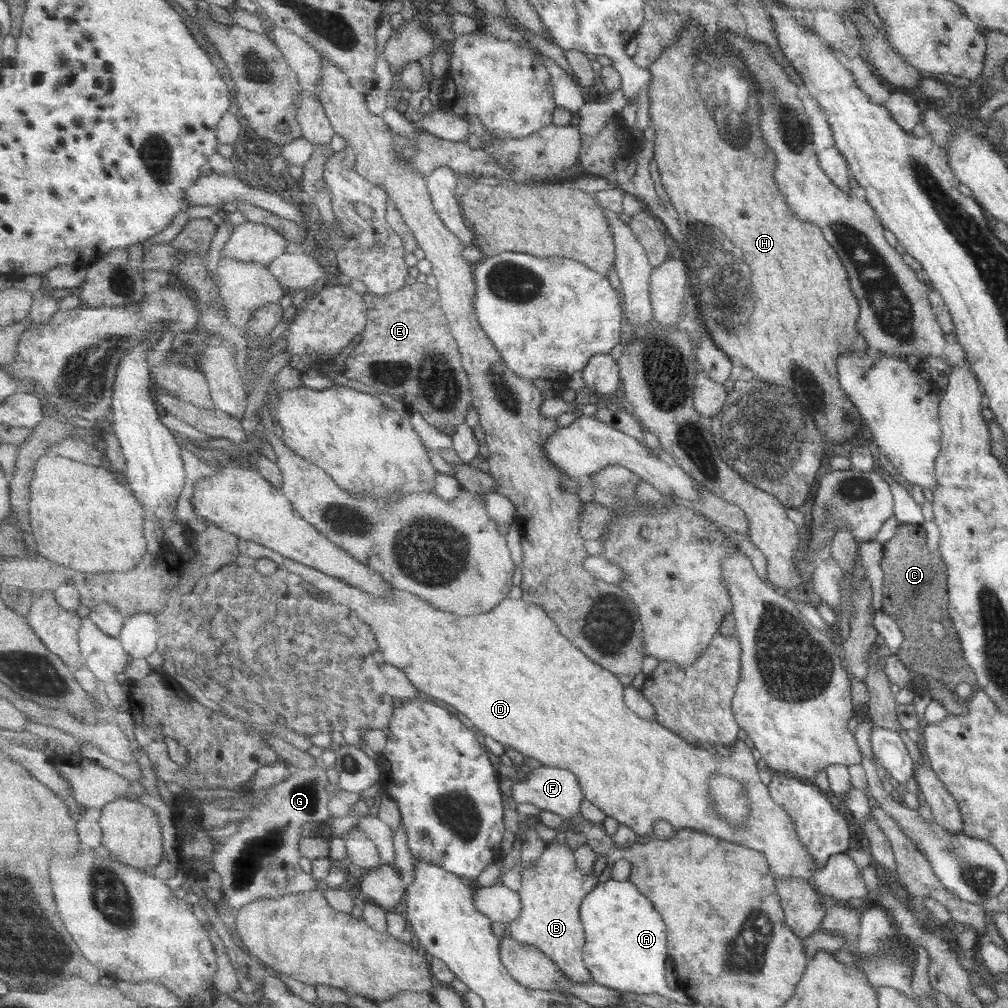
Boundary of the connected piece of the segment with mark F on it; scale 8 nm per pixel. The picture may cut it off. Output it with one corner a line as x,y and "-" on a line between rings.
543,765
532,772
528,776
527,781
516,781
513,786
513,798
518,803
532,802
542,808
561,815
564,819
581,816
582,804
586,800
580,777
571,770

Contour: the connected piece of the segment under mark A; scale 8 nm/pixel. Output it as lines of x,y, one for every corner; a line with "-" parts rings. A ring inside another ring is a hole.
631,880
601,882
587,897
581,910
586,927
586,963
594,980
622,993
660,994
669,1000
691,1004
689,995
676,993
669,982
668,926
654,902

